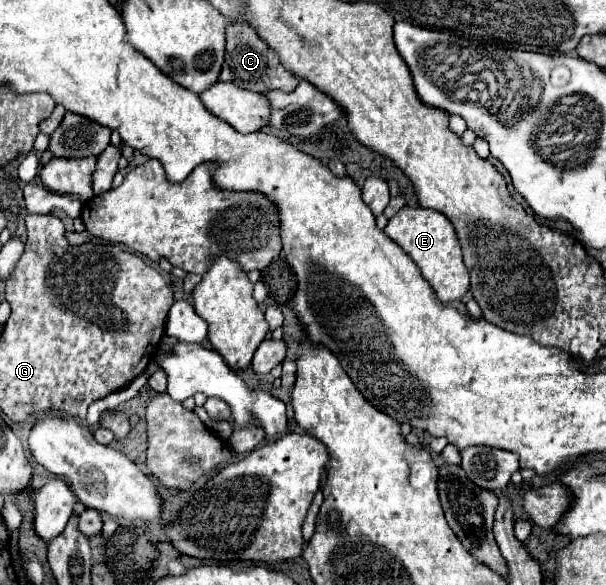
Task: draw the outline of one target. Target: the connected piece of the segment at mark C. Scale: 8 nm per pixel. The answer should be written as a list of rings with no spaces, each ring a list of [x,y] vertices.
[[[239,24],[227,26],[227,54],[219,80],[237,84],[253,92],[269,92],[269,90],[293,92],[299,84],[299,78],[283,68],[279,56],[275,56],[275,52],[263,40],[259,40],[259,36],[251,28]]]

